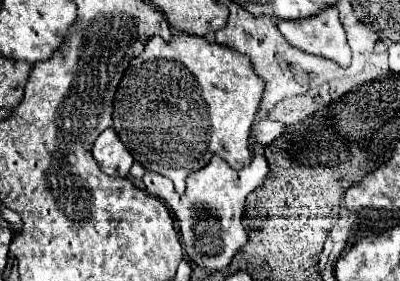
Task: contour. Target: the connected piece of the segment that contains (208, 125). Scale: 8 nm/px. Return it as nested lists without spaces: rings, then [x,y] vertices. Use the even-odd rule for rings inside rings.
[[[193,34],[173,36],[171,42],[163,42],[161,36],[153,36],[145,44],[145,50],[131,60],[117,86],[113,102],[113,130],[145,170],[171,178],[175,190],[183,192],[185,178],[191,172],[205,168],[211,156],[223,158],[233,170],[241,170],[251,164],[247,134],[255,122],[261,94],[261,78],[253,74],[249,58],[243,54],[221,44],[211,44]]]

